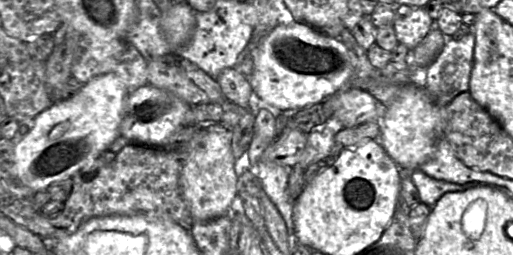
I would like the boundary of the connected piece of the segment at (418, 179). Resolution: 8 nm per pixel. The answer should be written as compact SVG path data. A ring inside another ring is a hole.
M420 169L411 171L411 179L413 183L415 184L416 188L418 189L420 202L430 207L432 207L437 202L437 200L447 192L463 191L473 186L485 185L485 184L480 184L480 183L455 184L455 183L444 181L444 180L438 180L438 179L428 176Z

